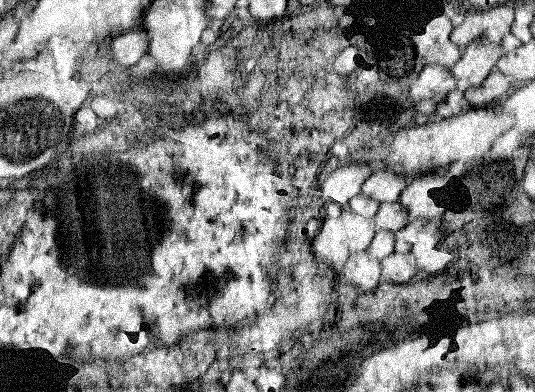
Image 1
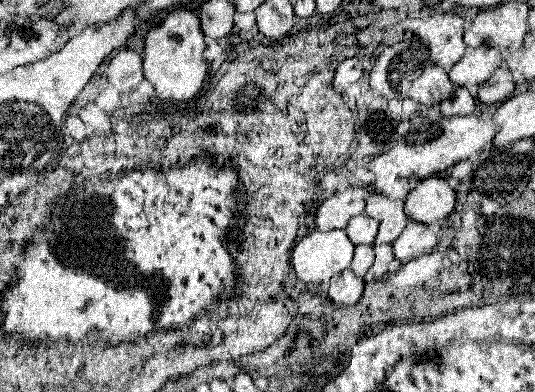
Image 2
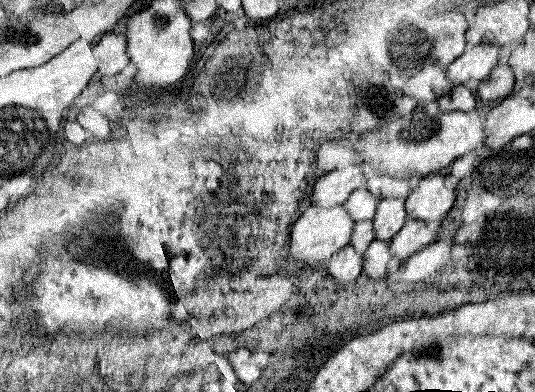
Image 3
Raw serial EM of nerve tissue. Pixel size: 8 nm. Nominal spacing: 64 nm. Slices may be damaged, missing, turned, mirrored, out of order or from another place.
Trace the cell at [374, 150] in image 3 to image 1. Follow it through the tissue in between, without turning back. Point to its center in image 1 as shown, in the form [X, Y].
[469, 136]

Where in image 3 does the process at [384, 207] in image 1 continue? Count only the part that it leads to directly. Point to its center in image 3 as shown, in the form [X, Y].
[390, 216]

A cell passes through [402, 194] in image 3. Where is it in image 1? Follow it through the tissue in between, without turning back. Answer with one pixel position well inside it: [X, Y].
[387, 186]

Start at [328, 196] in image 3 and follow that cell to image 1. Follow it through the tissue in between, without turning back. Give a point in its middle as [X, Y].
[347, 182]

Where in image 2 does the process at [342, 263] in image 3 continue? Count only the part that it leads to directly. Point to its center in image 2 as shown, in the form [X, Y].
[347, 291]

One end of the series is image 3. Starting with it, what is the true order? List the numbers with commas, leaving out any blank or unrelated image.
3, 2, 1

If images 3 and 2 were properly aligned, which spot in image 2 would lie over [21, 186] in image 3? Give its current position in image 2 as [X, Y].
[22, 181]

